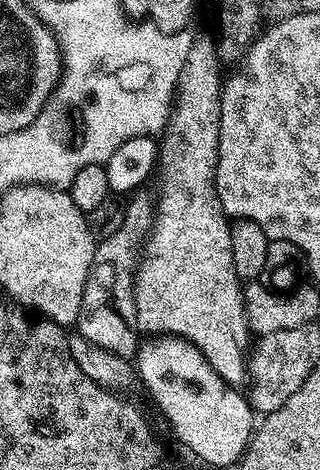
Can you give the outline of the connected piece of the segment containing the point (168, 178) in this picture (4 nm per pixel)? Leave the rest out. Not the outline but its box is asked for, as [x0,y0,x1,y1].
[132,37,250,387]

